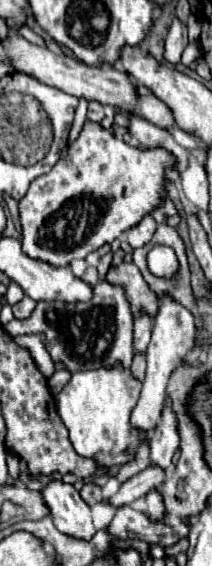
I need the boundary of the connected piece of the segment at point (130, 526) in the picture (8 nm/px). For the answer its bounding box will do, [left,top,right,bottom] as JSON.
[109,507,189,547]

